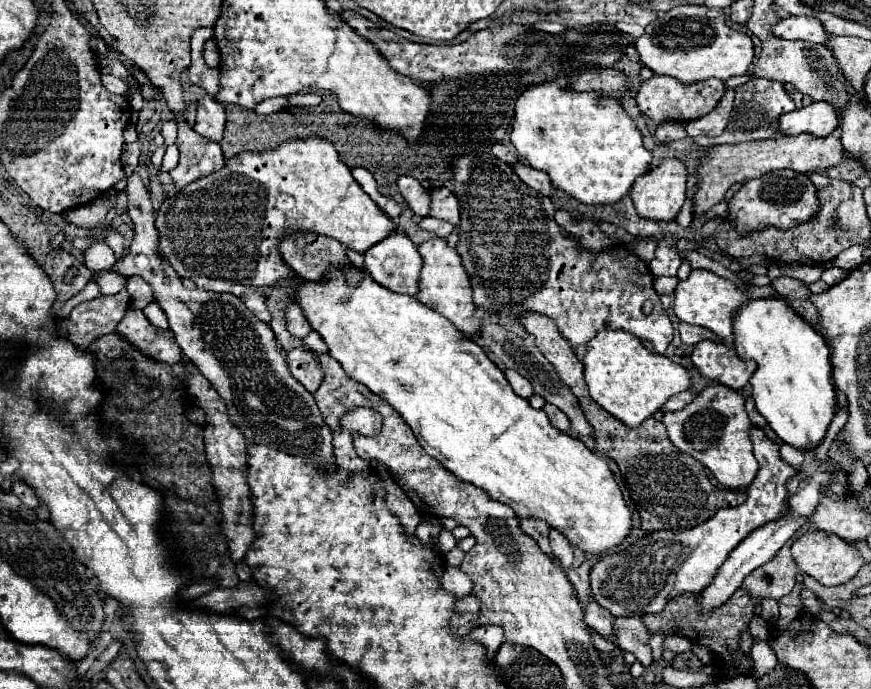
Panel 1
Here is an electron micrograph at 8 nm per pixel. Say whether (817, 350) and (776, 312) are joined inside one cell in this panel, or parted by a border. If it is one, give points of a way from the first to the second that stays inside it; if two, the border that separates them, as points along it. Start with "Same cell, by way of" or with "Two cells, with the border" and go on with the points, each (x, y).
Same cell, by way of (792, 336)

